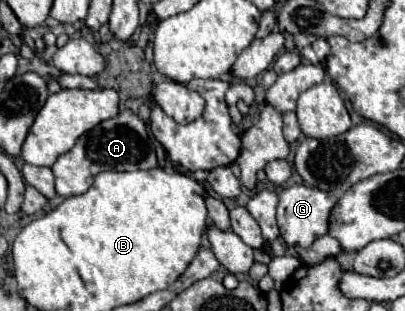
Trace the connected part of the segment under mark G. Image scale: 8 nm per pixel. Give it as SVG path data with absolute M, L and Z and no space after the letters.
M296 184L286 188L280 194L278 204L278 226L284 242L288 246L302 246L308 248L316 238L324 236L330 226L330 212L338 204L338 198L332 192L322 192L318 188L308 188L304 184Z

